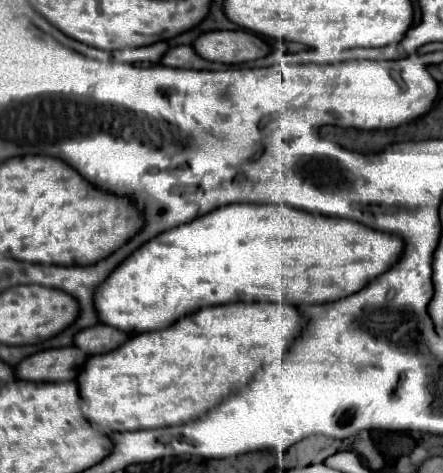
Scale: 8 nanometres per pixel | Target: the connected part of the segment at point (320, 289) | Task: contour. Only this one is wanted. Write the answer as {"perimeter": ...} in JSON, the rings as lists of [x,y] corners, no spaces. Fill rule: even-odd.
{"perimeter":[[[229,204],[207,212],[187,224],[161,232],[141,248],[137,248],[125,262],[121,262],[101,282],[93,294],[95,312],[101,324],[113,326],[121,332],[141,334],[161,330],[193,310],[231,302],[275,302],[275,304],[321,304],[349,296],[367,280],[383,274],[397,262],[403,242],[399,236],[371,230],[363,224],[329,218],[323,214],[309,214],[291,206],[279,204]]]}

